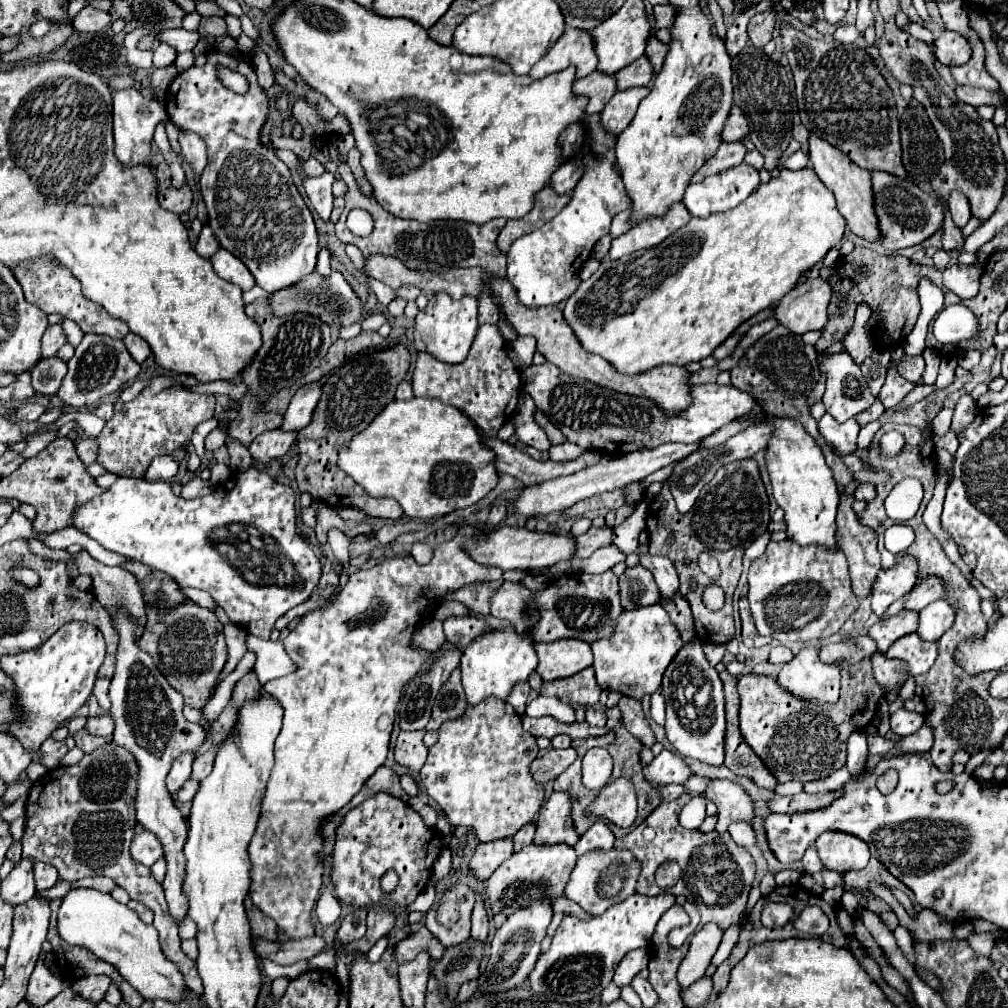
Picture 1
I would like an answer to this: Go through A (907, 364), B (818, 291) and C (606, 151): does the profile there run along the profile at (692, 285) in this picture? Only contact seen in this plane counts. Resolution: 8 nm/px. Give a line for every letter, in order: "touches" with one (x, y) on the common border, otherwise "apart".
A: apart
B: touches (783, 295)
C: touches (571, 293)

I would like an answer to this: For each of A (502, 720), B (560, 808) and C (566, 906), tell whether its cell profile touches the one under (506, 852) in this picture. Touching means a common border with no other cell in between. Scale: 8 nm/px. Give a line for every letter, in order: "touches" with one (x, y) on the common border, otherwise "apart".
A: touches (496, 838)
B: apart
C: apart

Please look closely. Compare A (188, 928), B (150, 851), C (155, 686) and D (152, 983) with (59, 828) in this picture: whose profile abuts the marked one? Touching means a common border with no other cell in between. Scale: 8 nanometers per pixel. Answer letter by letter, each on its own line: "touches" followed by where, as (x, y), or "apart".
A: touches (178, 932)
B: touches (133, 857)
C: touches (136, 775)
D: touches (167, 957)

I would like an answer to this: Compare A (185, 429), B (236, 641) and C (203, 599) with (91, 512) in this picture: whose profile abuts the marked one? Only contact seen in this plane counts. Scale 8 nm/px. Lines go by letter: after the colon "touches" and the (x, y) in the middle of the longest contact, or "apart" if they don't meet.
A: touches (131, 477)
B: touches (240, 625)
C: touches (201, 590)

